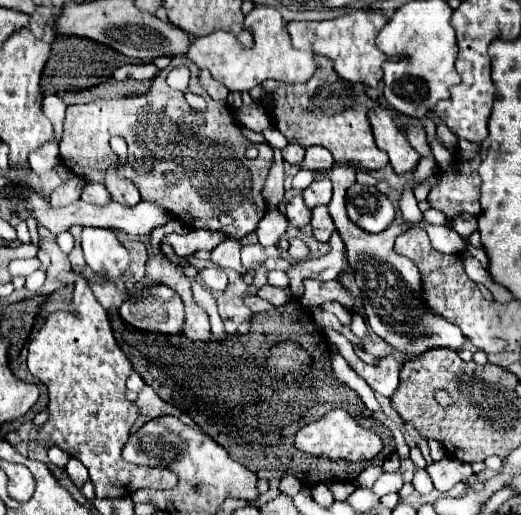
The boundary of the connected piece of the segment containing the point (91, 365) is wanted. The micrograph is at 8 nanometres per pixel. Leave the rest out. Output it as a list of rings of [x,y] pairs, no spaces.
[[[72,226],[68,232],[74,234],[76,240],[70,262],[78,278],[70,304],[72,310],[58,310],[44,318],[40,326],[32,330],[28,346],[28,370],[48,386],[50,394],[50,418],[42,426],[38,442],[48,448],[46,440],[50,440],[52,446],[80,460],[88,468],[96,498],[124,498],[140,488],[172,488],[178,482],[174,472],[136,466],[126,462],[120,454],[138,418],[138,406],[126,398],[126,378],[132,372],[132,364],[112,334],[106,310],[94,298],[88,280],[80,276],[80,268],[86,264],[80,248],[82,228]]]

